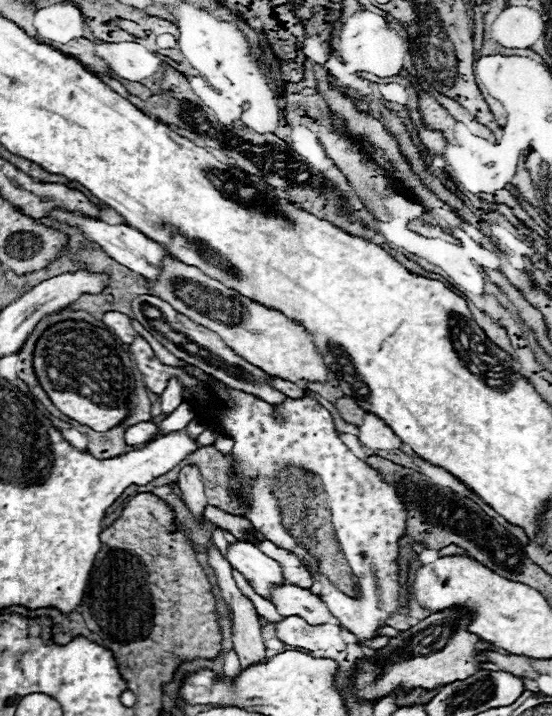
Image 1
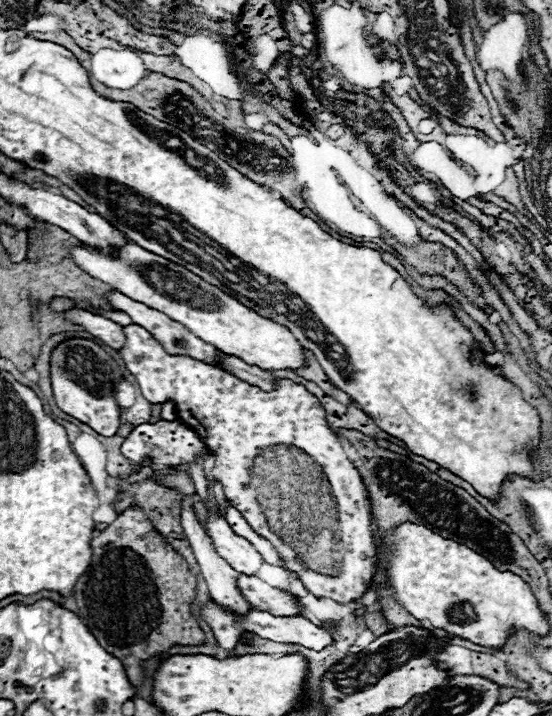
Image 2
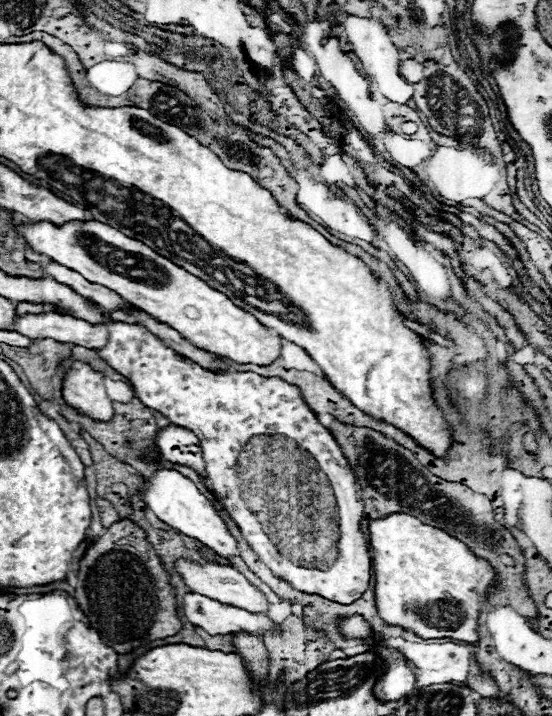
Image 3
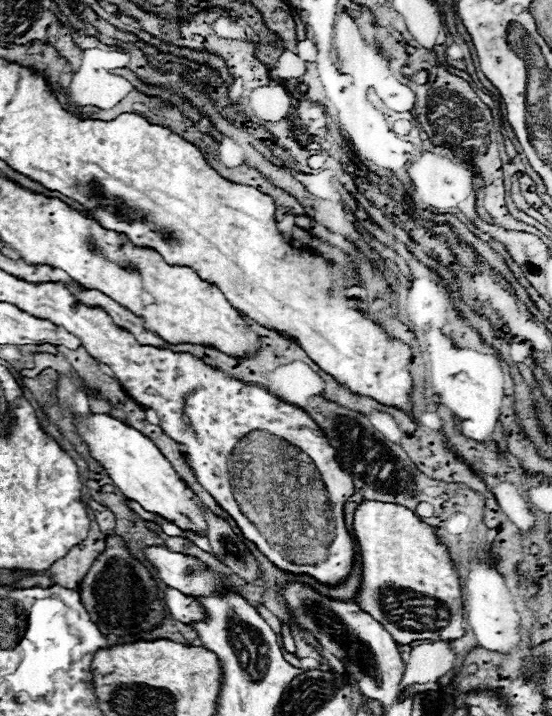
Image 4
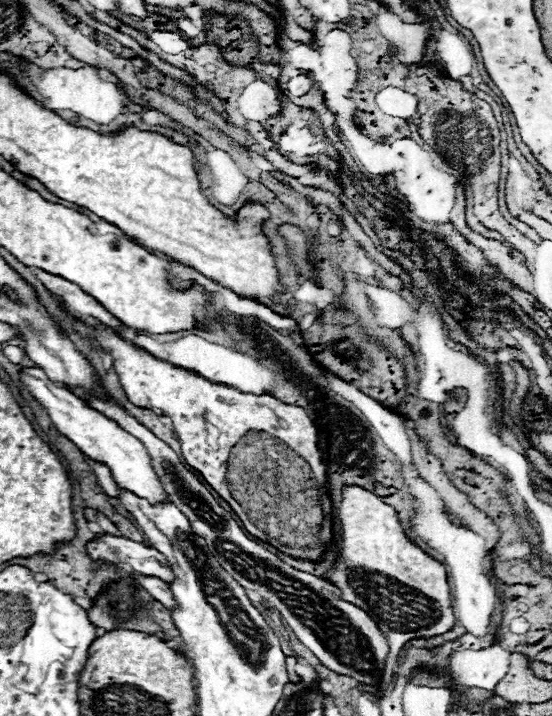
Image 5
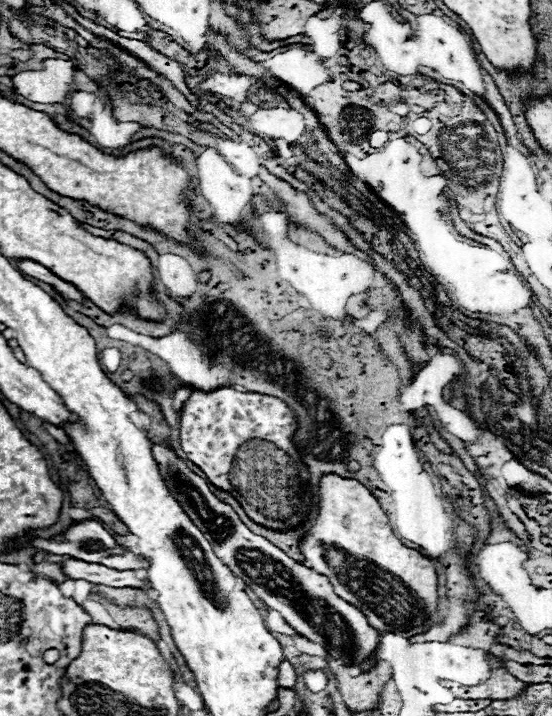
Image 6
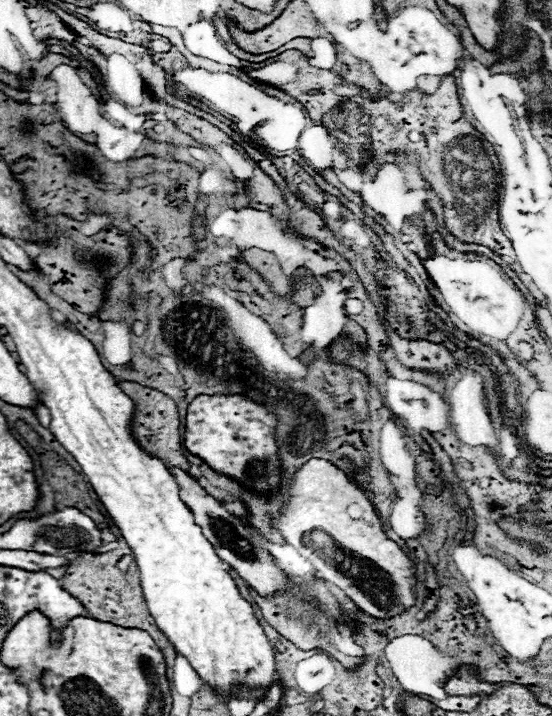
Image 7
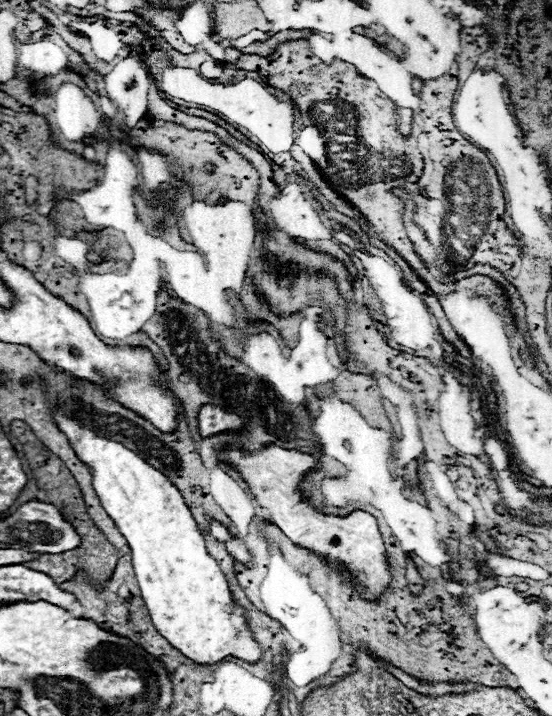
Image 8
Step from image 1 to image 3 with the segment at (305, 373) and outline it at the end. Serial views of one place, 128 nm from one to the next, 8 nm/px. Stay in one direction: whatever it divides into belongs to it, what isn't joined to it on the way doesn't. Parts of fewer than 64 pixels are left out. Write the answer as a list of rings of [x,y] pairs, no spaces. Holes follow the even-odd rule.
[[[72,220],[62,226],[52,222],[26,222],[18,224],[16,232],[34,252],[46,254],[54,262],[78,272],[88,282],[116,292],[124,302],[144,310],[154,320],[168,324],[180,332],[182,338],[210,354],[230,358],[236,364],[258,366],[268,366],[280,356],[284,338],[270,328],[264,328],[250,312],[236,308],[222,292],[210,288],[140,240],[132,240],[104,222]]]

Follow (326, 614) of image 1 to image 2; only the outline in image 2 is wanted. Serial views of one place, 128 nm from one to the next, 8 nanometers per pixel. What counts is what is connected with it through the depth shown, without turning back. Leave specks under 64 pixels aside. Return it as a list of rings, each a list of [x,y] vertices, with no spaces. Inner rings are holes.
[[[238,574],[236,578],[240,594],[246,598],[246,602],[260,610],[260,612],[272,612],[272,616],[296,616],[296,598],[284,590],[272,588],[264,580],[256,576]]]

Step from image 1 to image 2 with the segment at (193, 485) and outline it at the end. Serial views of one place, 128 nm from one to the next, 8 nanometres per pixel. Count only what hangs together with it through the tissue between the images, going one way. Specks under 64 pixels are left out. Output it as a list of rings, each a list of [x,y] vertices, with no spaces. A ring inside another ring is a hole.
[[[192,494],[192,496],[186,496],[182,500],[182,528],[184,528],[184,534],[186,534],[186,540],[190,542],[190,548],[198,560],[198,566],[200,566],[200,572],[202,572],[202,578],[210,590],[210,596],[218,602],[218,604],[224,604],[226,608],[232,608],[232,612],[248,612],[252,610],[252,606],[244,600],[244,596],[240,596],[240,590],[236,588],[236,576],[238,572],[230,568],[230,564],[220,558],[212,546],[212,540],[204,534],[204,528],[202,528],[202,504],[200,504],[200,496],[198,494]],[[194,506],[194,510],[192,510]]]

